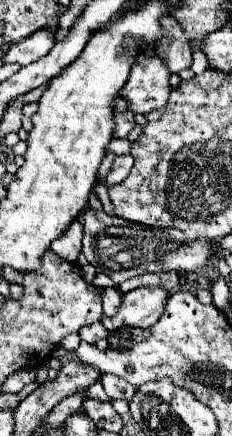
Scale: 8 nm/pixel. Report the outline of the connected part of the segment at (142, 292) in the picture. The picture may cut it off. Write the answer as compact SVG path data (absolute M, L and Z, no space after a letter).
M136 288L122 296L122 306L116 312L116 316L104 316L102 324L108 328L108 332L120 330L124 326L146 330L158 322L166 298L168 292L162 288Z

